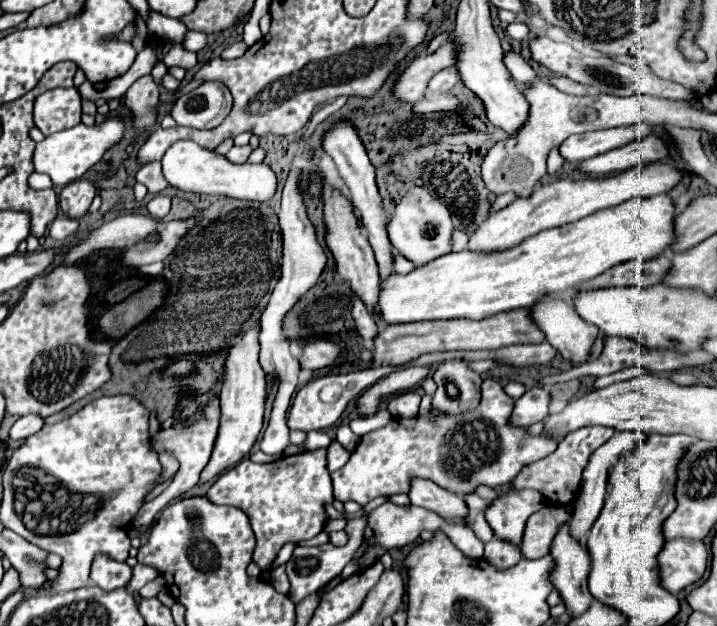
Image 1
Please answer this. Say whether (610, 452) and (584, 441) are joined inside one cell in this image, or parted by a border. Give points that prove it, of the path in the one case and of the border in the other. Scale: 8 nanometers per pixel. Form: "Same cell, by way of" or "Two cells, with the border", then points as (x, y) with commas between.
Two cells, with the border (571, 505), (578, 497), (582, 474), (586, 466), (588, 466), (590, 456), (602, 444), (605, 444), (615, 434), (615, 431)

